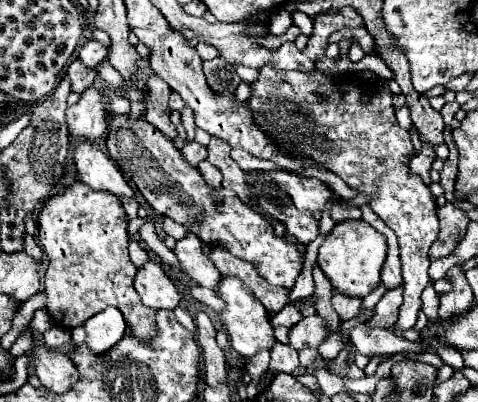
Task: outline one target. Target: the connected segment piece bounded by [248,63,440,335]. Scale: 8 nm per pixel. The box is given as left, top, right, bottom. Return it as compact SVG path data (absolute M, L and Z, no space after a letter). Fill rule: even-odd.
M270 63L258 69L258 79L250 85L250 99L248 107L252 111L254 123L262 129L270 141L288 157L292 159L312 159L324 165L328 171L336 173L340 179L346 181L348 187L358 189L358 193L372 195L374 199L368 203L374 213L388 223L400 243L400 259L402 259L402 277L404 277L404 303L400 307L400 317L396 321L396 335L414 327L418 319L418 311L422 307L420 293L428 285L428 267L430 267L430 247L438 239L440 227L438 217L434 213L434 201L430 189L422 183L418 175L410 173L410 159L414 157L414 145L410 141L410 133L398 127L394 117L392 105L392 91L385 80L378 81L378 85L364 85L360 81L342 81L342 75L326 75L318 69L308 73L296 71L278 71ZM370 93L370 101L362 101L362 95Z

